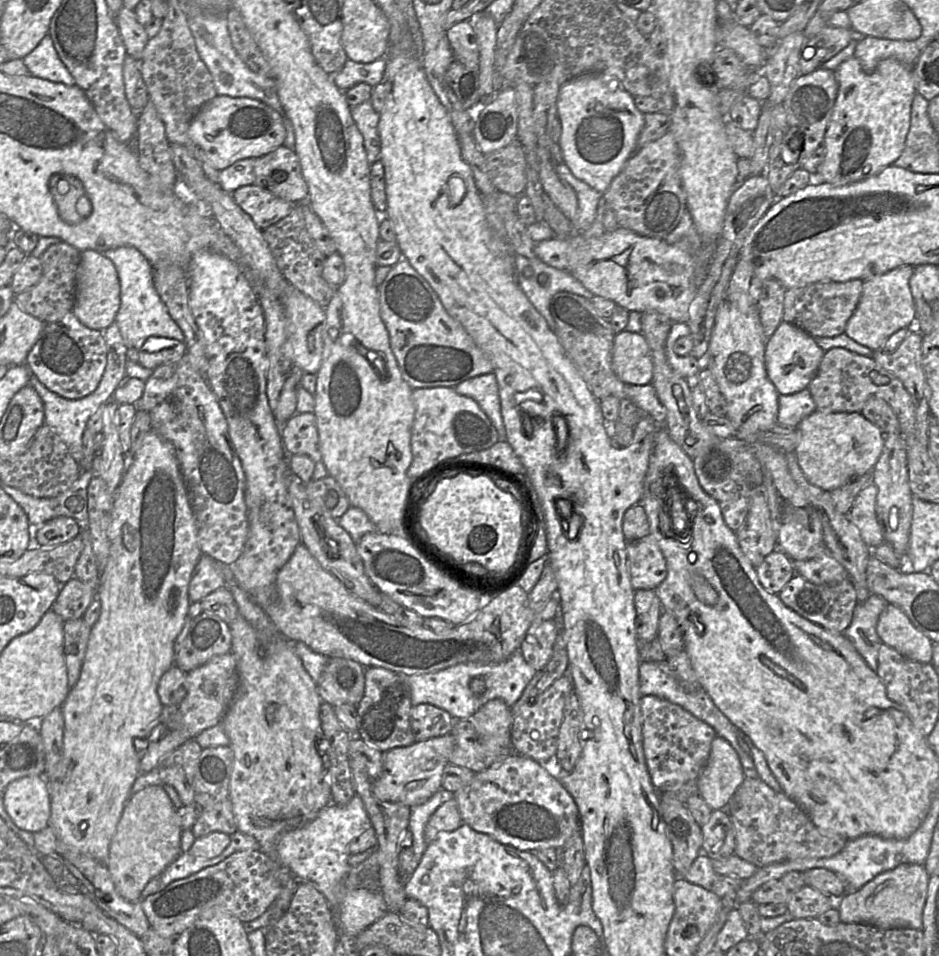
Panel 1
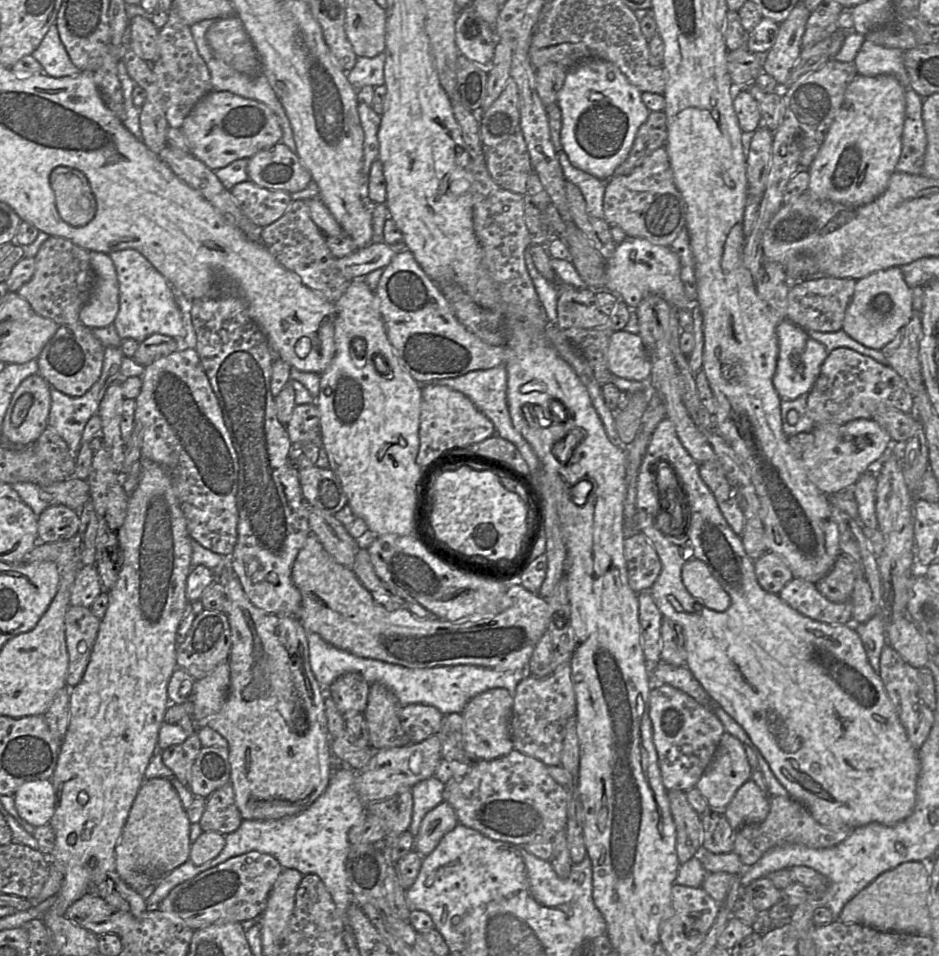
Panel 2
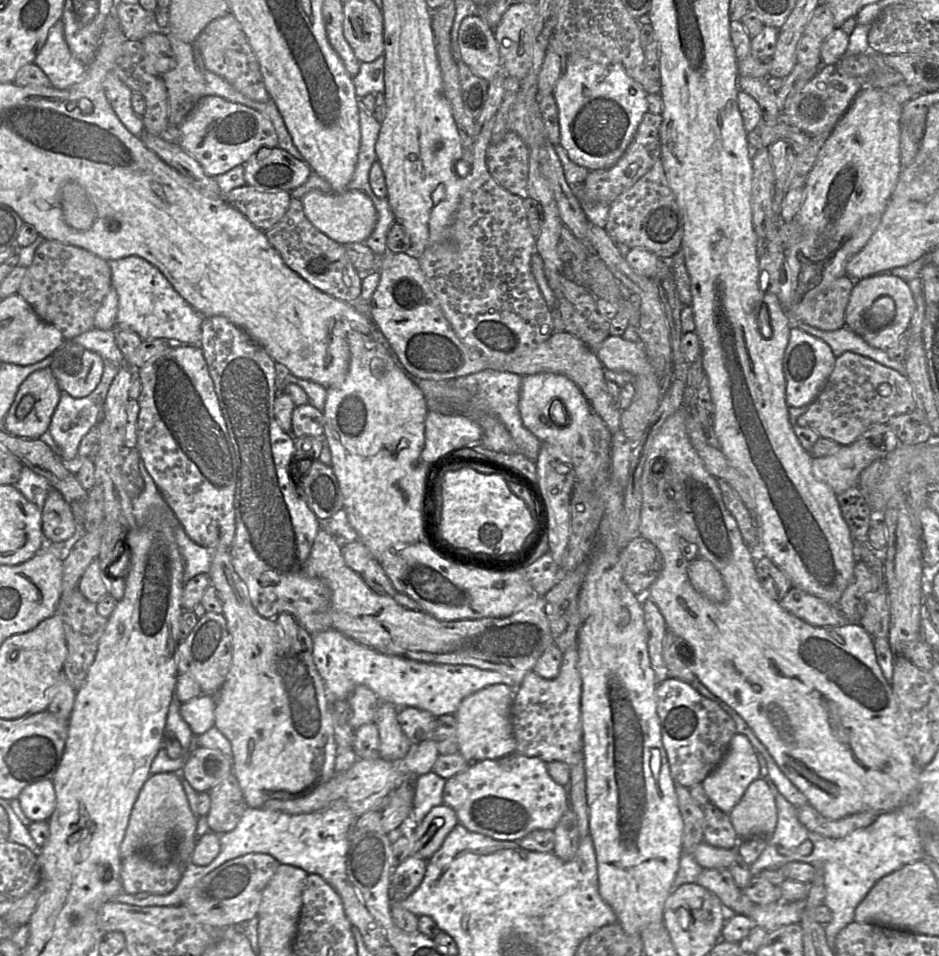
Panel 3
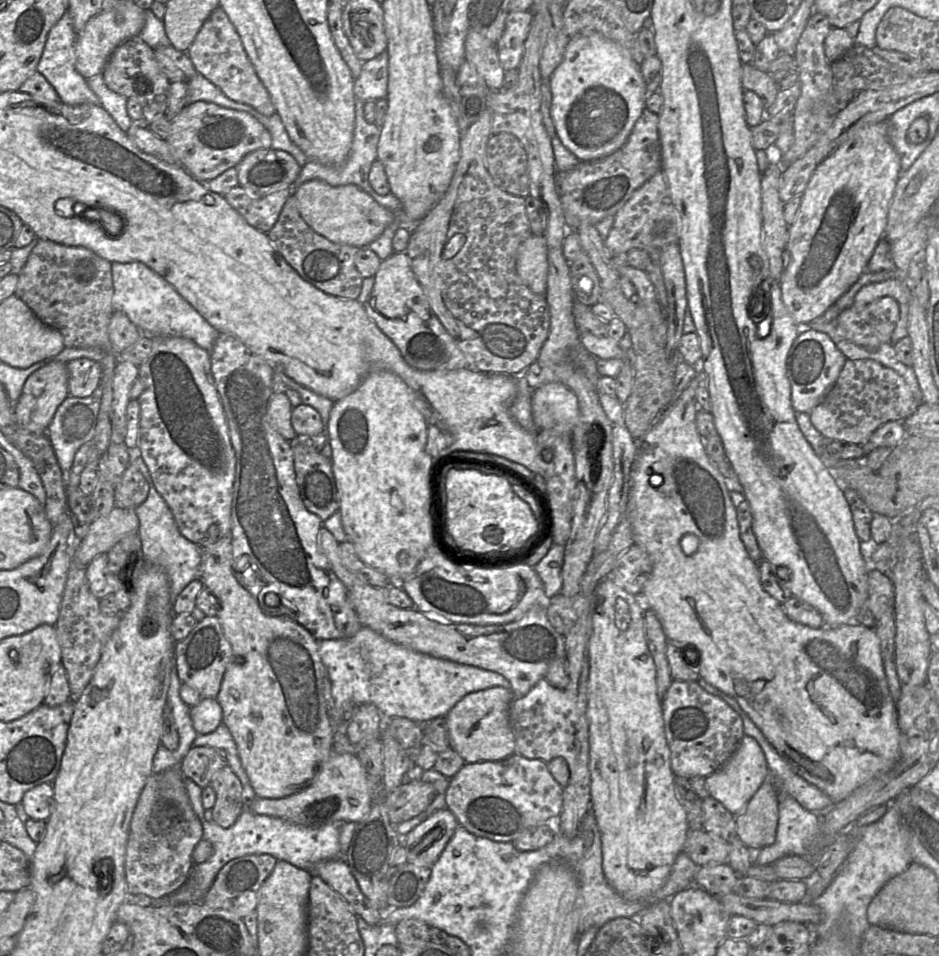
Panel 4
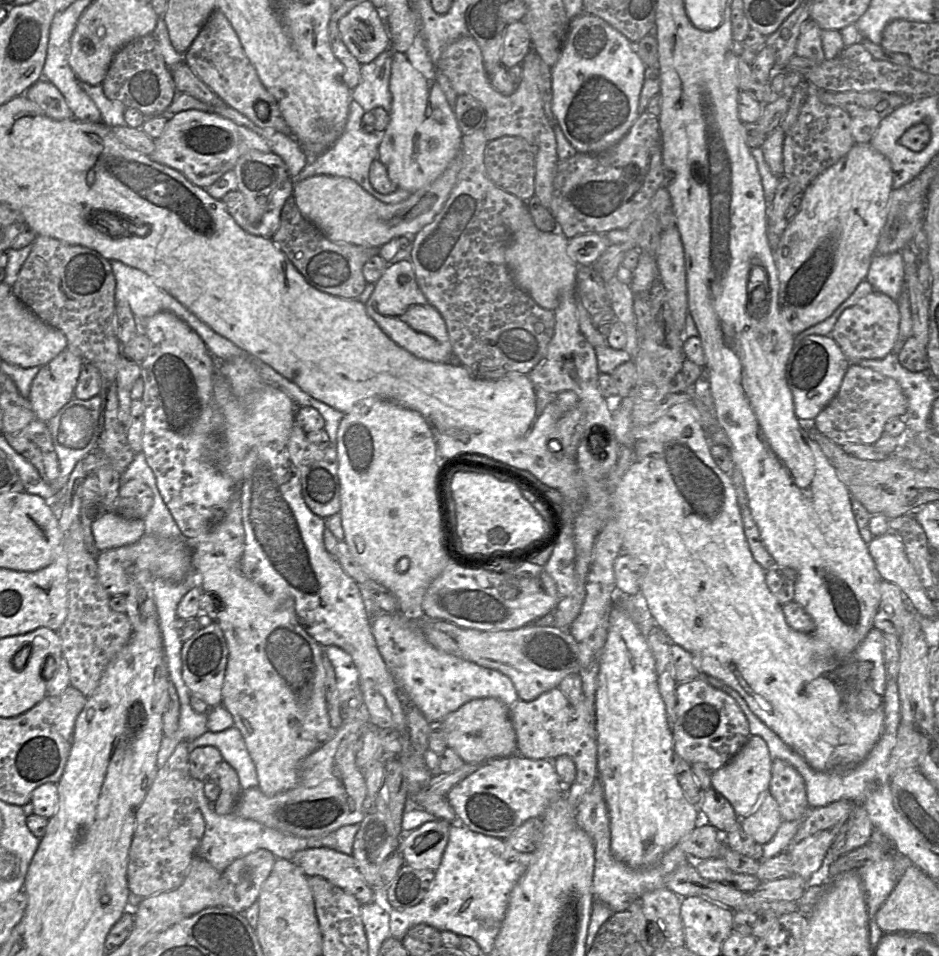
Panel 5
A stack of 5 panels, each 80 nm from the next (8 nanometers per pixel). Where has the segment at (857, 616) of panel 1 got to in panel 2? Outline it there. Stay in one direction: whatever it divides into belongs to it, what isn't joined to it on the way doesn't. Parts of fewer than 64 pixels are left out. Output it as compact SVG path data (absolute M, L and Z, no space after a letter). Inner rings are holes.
M884 607L867 622L855 624L855 630L861 638L868 660L876 673L880 672L880 657L883 648L887 645L886 626L889 611Z

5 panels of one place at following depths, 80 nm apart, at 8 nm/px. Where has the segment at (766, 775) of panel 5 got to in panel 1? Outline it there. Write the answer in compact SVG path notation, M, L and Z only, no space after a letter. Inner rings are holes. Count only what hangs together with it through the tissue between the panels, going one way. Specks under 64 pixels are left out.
M716 736L709 758L697 779L698 794L712 810L723 810L744 779L738 753L727 740Z

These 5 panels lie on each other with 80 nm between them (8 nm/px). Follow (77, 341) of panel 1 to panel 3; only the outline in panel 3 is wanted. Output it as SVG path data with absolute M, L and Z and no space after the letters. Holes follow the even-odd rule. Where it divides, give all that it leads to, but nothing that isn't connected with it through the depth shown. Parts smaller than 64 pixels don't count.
M65 340L51 356L49 368L62 392L83 398L99 384L104 370L104 360L99 354Z

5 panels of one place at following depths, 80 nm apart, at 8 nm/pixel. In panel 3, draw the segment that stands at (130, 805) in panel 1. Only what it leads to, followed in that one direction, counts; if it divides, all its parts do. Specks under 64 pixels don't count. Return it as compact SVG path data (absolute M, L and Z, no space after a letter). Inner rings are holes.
M171 773L150 775L132 808L124 839L120 846L123 859L136 852L146 852L157 861L176 858L190 862L197 842L197 817L192 813L180 776Z

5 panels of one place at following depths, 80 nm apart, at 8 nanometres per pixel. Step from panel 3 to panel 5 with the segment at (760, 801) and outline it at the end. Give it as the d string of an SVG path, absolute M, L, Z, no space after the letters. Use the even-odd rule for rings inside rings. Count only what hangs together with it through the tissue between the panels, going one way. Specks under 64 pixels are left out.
M770 790L760 795L760 801L759 807L751 815L740 818L739 823L756 844L763 846L773 839L783 820Z

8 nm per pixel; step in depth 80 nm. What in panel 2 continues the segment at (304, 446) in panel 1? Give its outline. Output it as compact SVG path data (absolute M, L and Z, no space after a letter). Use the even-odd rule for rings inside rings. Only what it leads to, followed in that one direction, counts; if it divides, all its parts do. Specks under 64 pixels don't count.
M316 402L296 405L286 430L293 446L312 443L322 447L320 416Z

